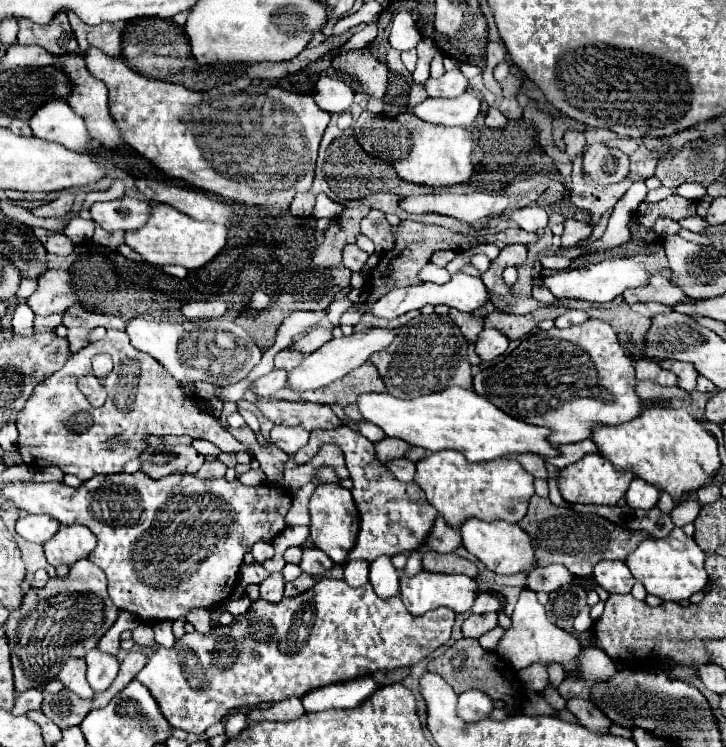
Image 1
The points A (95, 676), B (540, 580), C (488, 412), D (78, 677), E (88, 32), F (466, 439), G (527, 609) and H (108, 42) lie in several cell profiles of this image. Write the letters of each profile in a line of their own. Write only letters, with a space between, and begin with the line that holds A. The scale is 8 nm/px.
A
B
C F
D
E H
G

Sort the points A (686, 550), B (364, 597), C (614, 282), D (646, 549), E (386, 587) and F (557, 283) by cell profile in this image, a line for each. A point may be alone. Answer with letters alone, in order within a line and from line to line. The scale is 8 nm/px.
A D
B
C F
E

